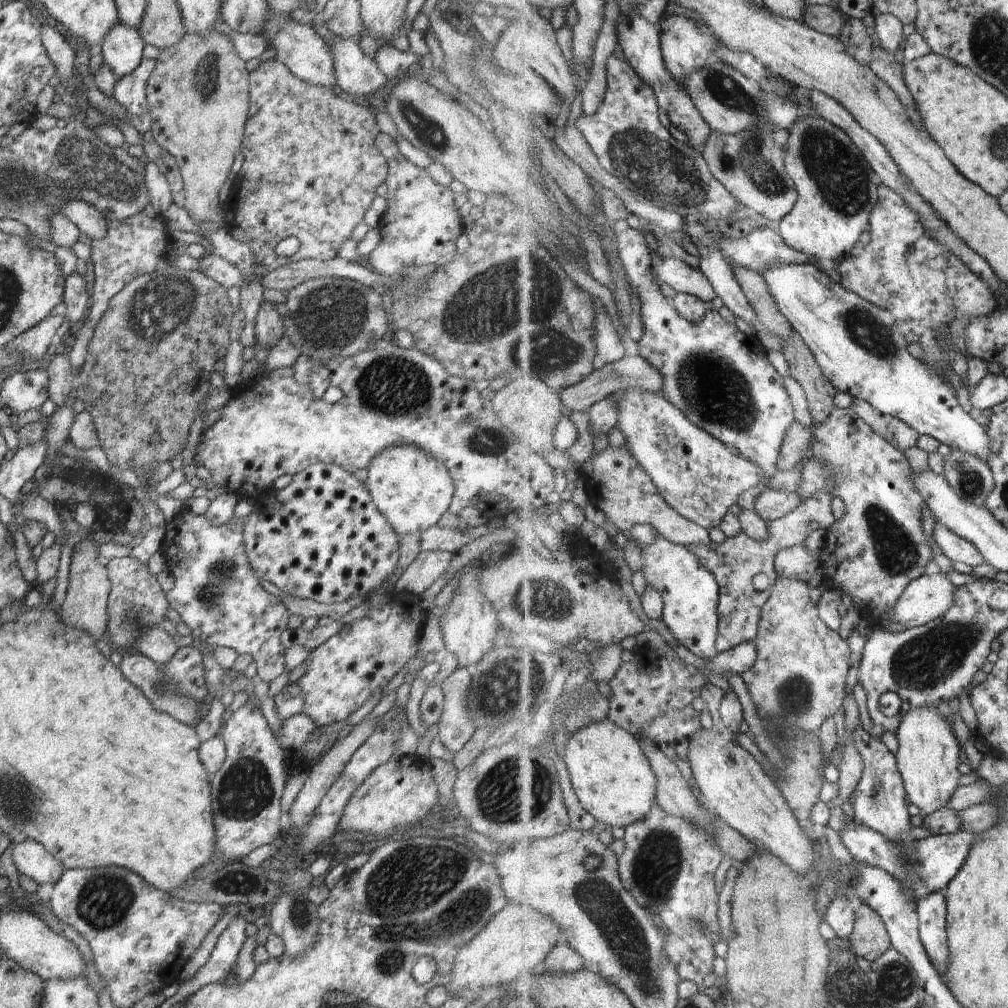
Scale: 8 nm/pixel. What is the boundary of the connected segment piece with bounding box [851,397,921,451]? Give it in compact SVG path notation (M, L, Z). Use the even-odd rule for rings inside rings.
M854 397L851 407L856 409L868 424L873 425L882 436L885 436L892 444L897 445L903 451L910 450L916 445L921 445L921 436L917 428L891 415L886 415L866 403L864 399Z

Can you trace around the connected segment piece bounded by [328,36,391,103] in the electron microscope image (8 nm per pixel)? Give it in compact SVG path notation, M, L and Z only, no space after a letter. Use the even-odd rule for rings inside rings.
M334 36L330 48L334 56L334 76L336 84L348 97L359 96L366 103L366 96L376 94L380 88L391 86L390 80L384 76L376 61L362 53L359 37L340 38Z

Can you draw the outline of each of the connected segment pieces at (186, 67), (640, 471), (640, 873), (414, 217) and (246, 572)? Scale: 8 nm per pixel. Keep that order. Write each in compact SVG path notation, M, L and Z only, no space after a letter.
M218 31L200 36L186 33L177 44L161 49L146 85L150 108L153 141L165 148L174 158L183 178L184 209L196 223L222 220L218 192L229 176L232 163L244 138L244 126L249 110L249 76L245 61L238 56L226 34Z
M628 444L622 448L608 446L602 451L594 450L596 453L588 463L585 464L582 472L590 472L590 498L594 500L597 508L607 515L619 529L627 532L634 530L638 524L654 526L662 532L662 537L674 541L676 544L694 547L696 544L710 542L710 530L694 520L688 520L668 500L662 496L662 490L658 484L654 484L654 478L638 458L634 456L632 448Z
M658 803L644 820L631 824L626 828L624 839L616 839L608 845L613 852L620 856L622 880L626 888L634 893L638 904L649 908L658 921L658 926L669 936L669 953L674 964L678 965L682 979L694 980L703 990L706 976L714 972L716 962L716 944L724 940L722 936L722 923L719 910L721 907L721 894L716 890L716 874L720 864L726 858L726 852L721 847L714 832L700 828L694 820L672 816Z
M378 133L374 140L376 148L382 153L388 165L386 186L387 191L387 210L380 218L378 230L380 232L380 242L376 248L369 254L369 262L377 273L384 276L398 275L408 266L432 266L439 267L450 262L456 256L456 239L466 230L467 222L463 221L458 215L454 205L454 196L456 195L450 187L436 184L427 169L423 169L406 156L398 151L395 140L386 133Z
M181 512L165 528L165 538L160 550L166 555L167 568L174 576L174 588L165 593L169 607L180 614L192 636L208 645L226 646L238 654L248 654L256 662L257 679L272 682L284 670L282 657L285 651L280 637L287 629L291 612L282 601L268 593L258 582L257 574L245 554L243 530L244 518L232 517L224 526L215 526L204 515Z

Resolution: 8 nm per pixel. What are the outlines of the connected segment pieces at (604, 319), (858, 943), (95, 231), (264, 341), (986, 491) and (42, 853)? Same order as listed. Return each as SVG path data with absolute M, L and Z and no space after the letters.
M595 298L598 309L597 320L597 344L598 344L598 369L607 364L614 364L626 358L623 337L618 334L618 330L612 324L612 318L608 315L606 308L600 298Z
M858 902L857 916L856 930L851 936L854 952L856 952L858 956L862 956L862 958L866 958L866 960L873 963L892 948L893 938L881 913L879 913L877 909L872 908L869 904Z
M68 200L60 210L70 222L76 224L82 236L106 238L106 220L92 204L84 200Z
M262 302L256 314L255 332L261 348L272 348L285 334L284 324L272 302Z
M954 448L945 458L944 475L966 500L978 506L987 506L989 496L996 488L991 465L970 452Z
M34 840L14 842L12 860L18 870L30 876L39 885L56 884L62 878L65 868L46 848Z

